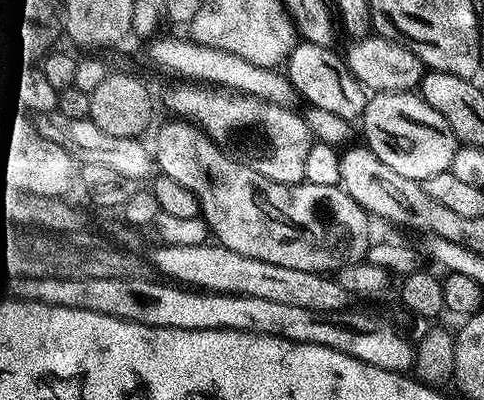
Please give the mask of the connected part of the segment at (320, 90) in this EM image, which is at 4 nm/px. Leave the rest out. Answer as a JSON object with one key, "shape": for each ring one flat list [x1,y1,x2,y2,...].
{"shape":[[308,42,296,43,295,49,287,57,285,75,291,81,296,93,305,98,304,101,313,107,329,110,350,122,362,117,367,108,369,92,361,81,347,68,346,59,334,52,334,47,311,44]]}

